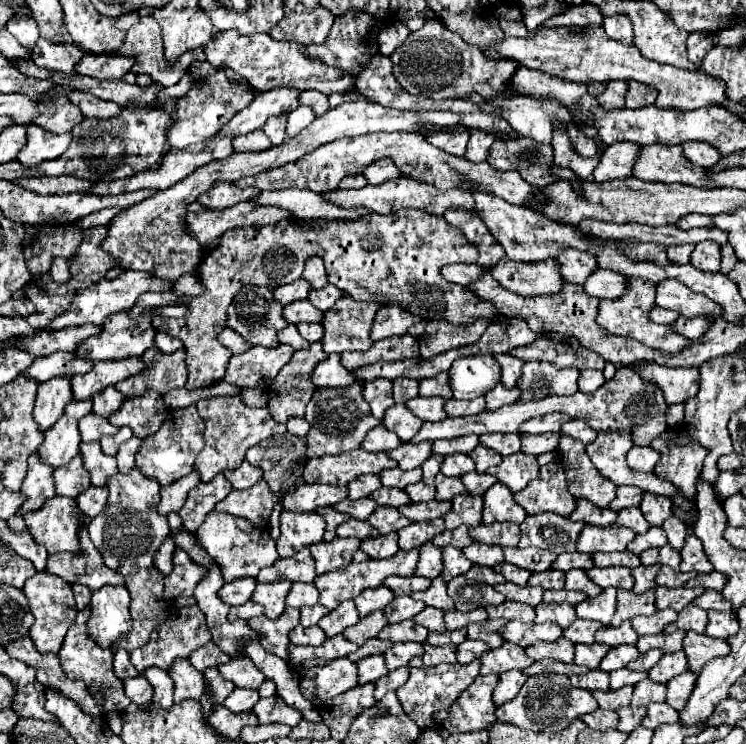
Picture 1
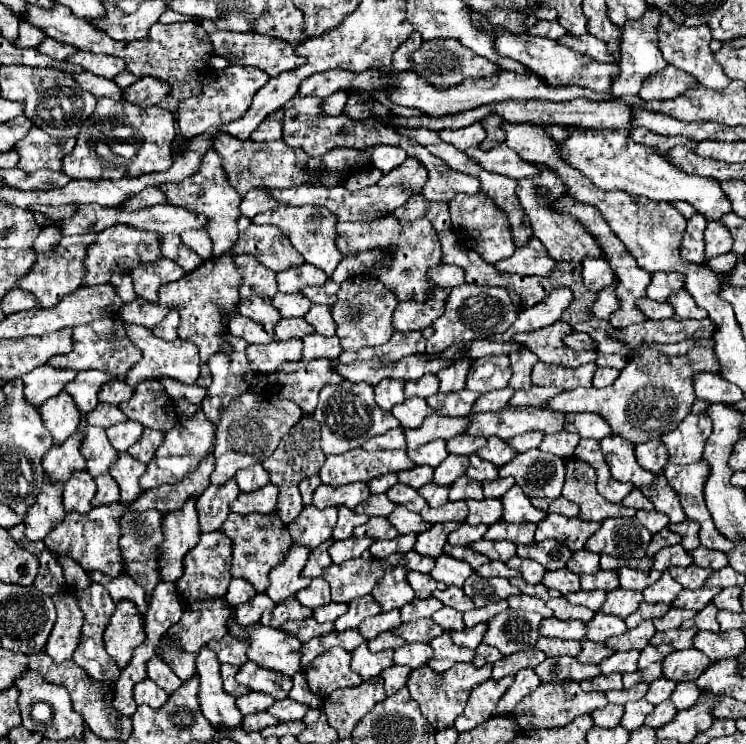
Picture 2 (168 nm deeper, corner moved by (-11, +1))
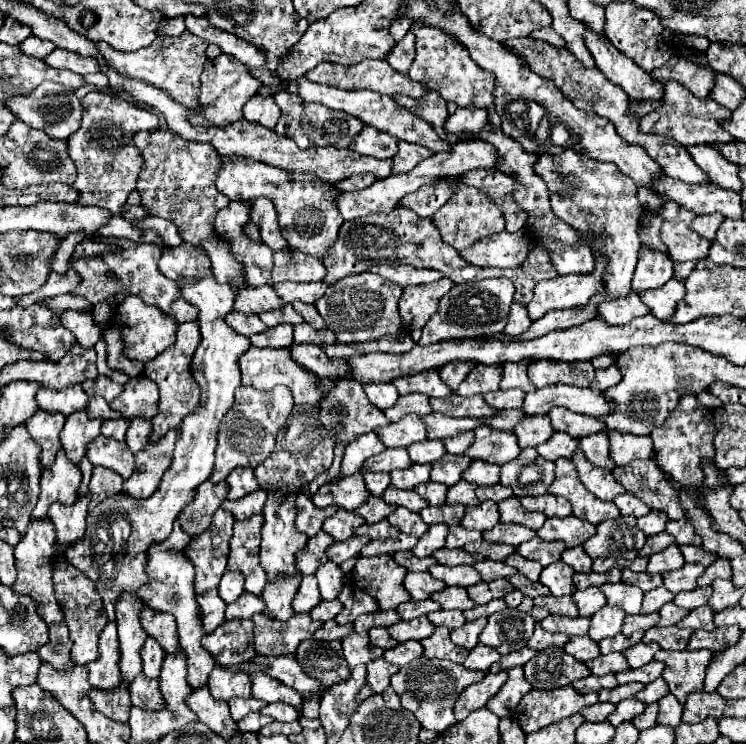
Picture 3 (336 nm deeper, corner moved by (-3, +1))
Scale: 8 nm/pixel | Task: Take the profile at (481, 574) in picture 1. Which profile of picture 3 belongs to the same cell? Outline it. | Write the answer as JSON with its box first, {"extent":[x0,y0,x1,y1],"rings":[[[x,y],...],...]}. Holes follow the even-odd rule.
{"extent":[474,560,516,580],"rings":[[[482,560],[482,562],[476,562],[474,568],[480,572],[480,576],[482,576],[484,580],[510,578],[512,574],[516,574],[516,568],[508,566],[506,562],[494,562],[494,560]]]}

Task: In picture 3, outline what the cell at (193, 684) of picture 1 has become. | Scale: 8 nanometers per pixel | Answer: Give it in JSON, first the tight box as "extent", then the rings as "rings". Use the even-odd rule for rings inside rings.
{"extent":[140,606,178,654],"rings":[[[144,606],[142,614],[140,614],[140,622],[142,622],[142,628],[148,632],[148,636],[158,640],[158,644],[164,648],[164,652],[172,654],[178,650],[176,620],[172,618],[172,614]]]}

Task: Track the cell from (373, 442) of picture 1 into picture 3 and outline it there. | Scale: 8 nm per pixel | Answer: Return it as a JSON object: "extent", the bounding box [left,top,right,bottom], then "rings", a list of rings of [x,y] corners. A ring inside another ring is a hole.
{"extent":[342,434,386,476],"rings":[[[364,434],[364,438],[356,438],[356,442],[350,442],[344,452],[342,460],[342,476],[352,476],[360,472],[360,466],[374,454],[380,454],[386,446],[380,442],[376,434]]]}

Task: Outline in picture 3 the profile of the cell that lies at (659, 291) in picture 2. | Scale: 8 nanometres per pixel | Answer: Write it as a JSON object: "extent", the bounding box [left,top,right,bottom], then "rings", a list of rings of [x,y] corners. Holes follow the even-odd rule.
{"extent":[632,246,674,292],"rings":[[[640,246],[640,262],[636,264],[634,278],[632,278],[632,290],[642,292],[650,288],[658,288],[666,284],[674,276],[672,272],[672,260],[666,254],[660,254],[660,250],[648,250],[648,246]]]}

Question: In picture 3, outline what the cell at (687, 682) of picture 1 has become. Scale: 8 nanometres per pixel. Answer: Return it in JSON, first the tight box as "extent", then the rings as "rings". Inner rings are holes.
{"extent":[658,696,682,728],"rings":[[[664,696],[660,702],[660,712],[658,712],[658,724],[660,726],[668,726],[668,728],[676,728],[682,722],[682,704],[672,696]]]}

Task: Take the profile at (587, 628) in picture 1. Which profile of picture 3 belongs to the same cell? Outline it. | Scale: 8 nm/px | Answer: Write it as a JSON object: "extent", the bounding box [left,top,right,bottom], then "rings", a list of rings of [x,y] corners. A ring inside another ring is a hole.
{"extent":[590,606,624,642],"rings":[[[604,606],[600,608],[594,616],[592,616],[592,624],[590,624],[590,638],[594,642],[600,642],[602,638],[610,638],[610,636],[616,636],[624,624],[624,610],[620,608],[614,608],[614,606]]]}

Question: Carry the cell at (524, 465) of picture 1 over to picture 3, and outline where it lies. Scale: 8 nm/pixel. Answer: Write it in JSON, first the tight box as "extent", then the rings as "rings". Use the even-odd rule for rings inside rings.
{"extent":[500,448,554,496],"rings":[[[524,448],[520,456],[502,466],[500,484],[510,486],[514,496],[540,496],[554,480],[554,464],[540,458],[534,448]]]}

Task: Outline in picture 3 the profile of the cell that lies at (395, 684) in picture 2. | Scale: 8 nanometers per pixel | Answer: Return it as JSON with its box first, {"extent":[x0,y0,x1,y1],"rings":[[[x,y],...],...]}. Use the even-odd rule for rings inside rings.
{"extent":[366,658,398,694],"rings":[[[378,658],[376,662],[370,662],[366,672],[366,684],[372,688],[372,692],[380,694],[384,688],[390,686],[390,676],[398,672],[398,668],[390,662],[386,662],[384,658]]]}

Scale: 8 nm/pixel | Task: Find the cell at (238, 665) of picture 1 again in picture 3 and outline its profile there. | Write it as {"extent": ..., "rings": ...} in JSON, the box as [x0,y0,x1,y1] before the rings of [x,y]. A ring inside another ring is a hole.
{"extent":[250,672,302,716],"rings":[[[264,672],[252,674],[250,678],[252,678],[252,696],[256,696],[258,700],[264,700],[268,704],[270,702],[286,702],[286,704],[292,704],[298,710],[298,714],[302,716],[302,696],[296,690],[284,686],[282,682],[270,678]]]}

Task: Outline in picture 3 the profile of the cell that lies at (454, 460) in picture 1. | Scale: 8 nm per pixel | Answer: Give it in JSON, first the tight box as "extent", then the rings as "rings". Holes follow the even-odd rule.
{"extent":[464,460,500,486],"rings":[[[472,460],[470,468],[464,472],[464,480],[474,482],[478,486],[494,486],[500,482],[500,466]]]}

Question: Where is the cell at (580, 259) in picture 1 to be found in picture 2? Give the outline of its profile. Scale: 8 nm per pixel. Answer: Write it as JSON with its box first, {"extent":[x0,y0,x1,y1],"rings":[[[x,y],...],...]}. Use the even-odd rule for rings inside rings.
{"extent":[516,166,602,262],"rings":[[[538,166],[538,168],[540,168],[540,176],[518,180],[518,190],[516,190],[518,200],[520,200],[520,204],[524,206],[528,218],[530,218],[534,236],[548,248],[550,256],[556,262],[582,262],[584,258],[600,258],[602,256],[602,250],[596,244],[596,240],[572,216],[564,216],[564,214],[558,214],[558,212],[552,212],[550,208],[546,208],[546,202],[548,200],[536,194],[536,186],[548,188],[550,190],[550,198],[558,198],[558,196],[566,194],[564,186],[560,184],[558,176],[552,170],[548,170],[546,166]]]}

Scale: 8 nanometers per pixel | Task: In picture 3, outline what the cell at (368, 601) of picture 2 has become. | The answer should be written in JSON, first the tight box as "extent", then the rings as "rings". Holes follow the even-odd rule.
{"extent":[334,586,378,624],"rings":[[[344,586],[344,590],[338,594],[338,600],[344,604],[342,612],[334,618],[338,624],[348,624],[354,622],[360,614],[364,612],[374,612],[378,610],[378,602],[364,594],[364,590],[358,590],[356,586]]]}

